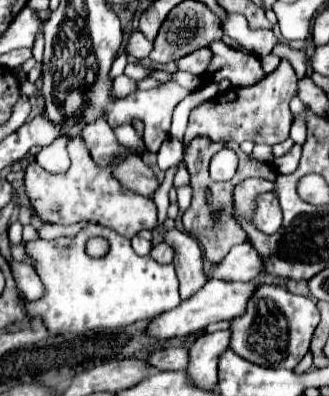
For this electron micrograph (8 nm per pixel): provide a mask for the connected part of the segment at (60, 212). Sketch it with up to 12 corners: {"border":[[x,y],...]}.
{"border":[[68,142],[62,174],[26,168],[44,222],[96,222],[132,238],[156,226],[154,200]]}

